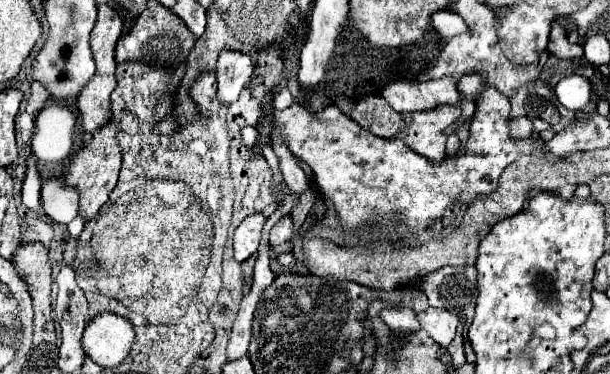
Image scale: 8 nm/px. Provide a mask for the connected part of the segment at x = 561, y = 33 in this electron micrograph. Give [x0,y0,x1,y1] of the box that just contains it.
[548,21,584,59]

